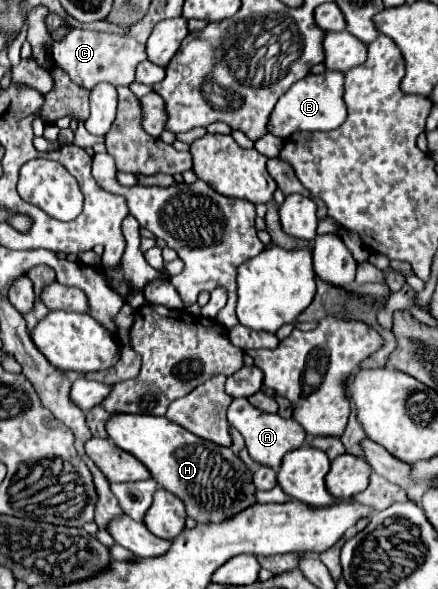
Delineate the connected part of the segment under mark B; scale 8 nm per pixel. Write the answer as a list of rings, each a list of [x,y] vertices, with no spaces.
[[[326,71],[322,75],[306,75],[300,83],[292,85],[288,93],[280,97],[270,115],[270,133],[278,137],[290,137],[296,131],[332,131],[346,121],[346,103],[342,99],[344,75],[336,71]]]

